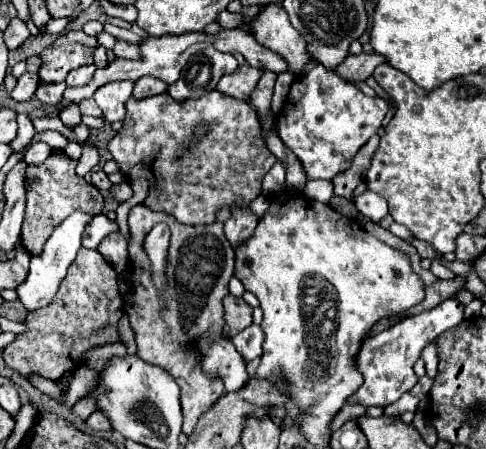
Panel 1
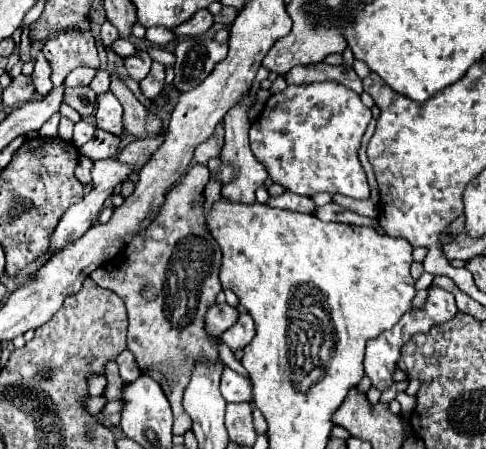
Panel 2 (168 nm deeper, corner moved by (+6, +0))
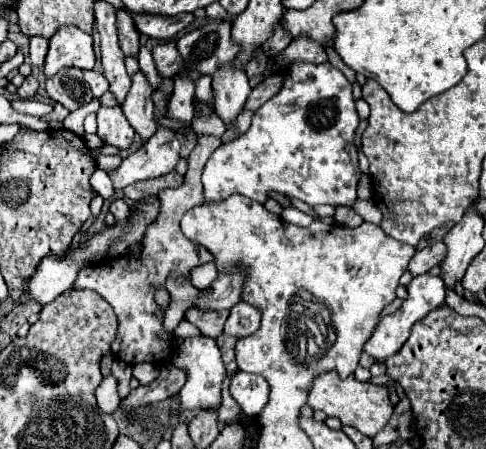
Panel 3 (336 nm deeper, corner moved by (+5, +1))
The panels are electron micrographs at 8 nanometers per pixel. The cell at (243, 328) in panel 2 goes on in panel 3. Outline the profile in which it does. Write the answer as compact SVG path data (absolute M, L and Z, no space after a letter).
M239 302L235 304L235 308L231 308L231 314L225 322L225 334L233 338L251 336L259 328L259 322L261 322L261 312L247 302Z

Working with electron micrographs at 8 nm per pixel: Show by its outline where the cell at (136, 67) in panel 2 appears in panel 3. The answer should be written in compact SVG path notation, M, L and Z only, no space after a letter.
M139 70L133 78L133 86L127 94L127 100L123 104L123 112L131 126L135 128L137 134L141 134L143 140L151 138L155 132L155 122L153 122L153 88L147 84L147 78L143 70Z

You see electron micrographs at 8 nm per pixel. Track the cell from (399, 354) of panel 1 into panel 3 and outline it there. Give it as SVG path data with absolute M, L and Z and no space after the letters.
M421 274L421 276L415 276L411 280L411 284L407 286L407 298L403 302L403 306L391 314L391 316L385 316L381 322L379 322L379 328L373 332L371 340L367 340L367 344L363 346L363 352L369 354L371 358L375 358L375 362L385 362L389 356L393 356L395 352L399 352L399 348L405 344L405 340L409 338L411 334L411 326L425 318L431 310L439 308L445 304L445 282L437 276L429 276L429 274Z

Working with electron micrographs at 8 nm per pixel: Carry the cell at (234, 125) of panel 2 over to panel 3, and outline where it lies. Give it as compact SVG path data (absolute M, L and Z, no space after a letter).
M227 62L223 68L215 70L211 86L215 92L215 114L225 122L227 128L233 128L253 90L247 74Z

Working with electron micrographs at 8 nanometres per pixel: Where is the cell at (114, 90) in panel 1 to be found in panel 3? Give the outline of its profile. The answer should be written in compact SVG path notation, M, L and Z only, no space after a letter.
M101 106L97 112L97 136L105 142L105 144L113 144L117 148L127 148L133 140L135 130L131 128L129 120L125 118L121 106Z

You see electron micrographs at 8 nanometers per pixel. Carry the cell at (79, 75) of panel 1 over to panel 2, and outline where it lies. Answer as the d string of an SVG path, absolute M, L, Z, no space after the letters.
M76 67L64 81L64 85L70 85L70 87L78 87L78 85L90 85L90 81L94 79L96 75L96 69L90 69L90 67Z

